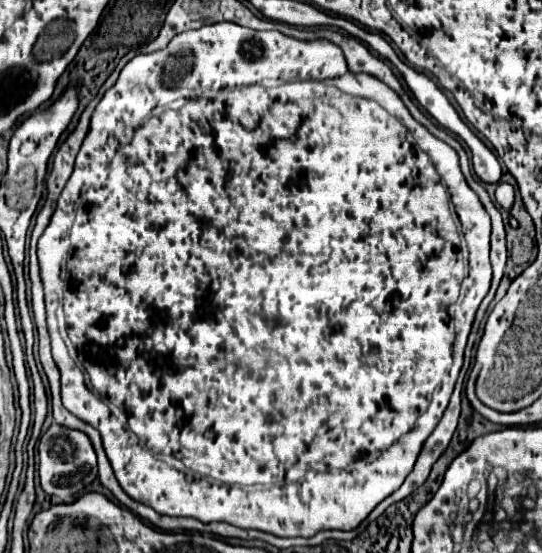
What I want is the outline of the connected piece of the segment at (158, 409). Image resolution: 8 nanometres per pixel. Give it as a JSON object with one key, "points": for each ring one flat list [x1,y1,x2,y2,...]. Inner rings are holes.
{"points":[[223,21,223,23,215,23,215,25,205,25,205,27,201,27,201,29,195,29,195,31,185,31,185,33,181,33,181,35,175,35,175,37,173,37,173,39,171,39,171,41,169,41,169,45,167,45,167,47,165,47,165,49,159,49,159,51,153,51,153,53,141,53,141,55,137,55,137,57,133,57,133,59,131,59,131,61,129,61,129,63,127,63,127,65,125,65,125,67,123,67,123,69,121,69,121,75,119,75,119,79,117,79,117,83,115,83,115,85,113,85,113,87,111,87,111,89,107,89,107,91,105,91,105,95,103,95,103,99,101,99,101,101,99,101,99,105,97,105,97,107,95,107,95,111,93,111,93,117,91,117,91,127,89,127,89,133,87,133,87,135,85,135,85,139,83,139,83,145,81,145,81,149,79,149,79,153,77,153,77,159,75,159,75,169,73,169,73,175,71,175,71,177,69,177,69,181,67,181,67,183,65,183,65,187,63,187,63,191,61,191,61,195,59,195,59,201,57,201,57,209,55,209,55,213,53,213,53,217,51,217,51,221,49,221,49,225,47,225,47,229,45,229,45,231,43,231,43,235,41,235,41,237,39,237,39,245,37,245,37,255,39,255,39,267,41,267,41,281,43,281,43,287,45,287,45,305,47,305,47,329,49,329,49,337,51,337,51,341,53,341,53,359,55,359,55,363,57,363,57,367,59,367,59,371,61,371,61,399,63,399,63,405,65,405,65,407,67,407,67,409,69,409,69,411,71,411,71,413,73,413,73,415,77,415,77,417,79,417,79,419,83,419,83,421,87,421,87,423,91,423,91,425,93,425,93,427,95,427,95,429,97,429,97,431,99,431,99,433,101,433,101,439,103,439,103,449,105,449,105,453,107,453,107,459,109,459,109,463,111,463,111,467,113,467,113,471,115,471,115,477,117,477,117,481,119,481,119,485,121,485,121,487,123,487,123,491,125,491,125,493,127,493,127,495,129,495,129,497,133,497,133,499,137,499,137,501,141,501,141,503,147,503,147,505,149,505,149,507,153,507,153,509,155,509,155,511,157,511,157,513,161,513,161,515,177,515,177,517,195,517,195,519,199,519,199,521,201,521,201,519,209,519,209,523,211,523,211,521,225,521,225,523,231,523,231,525,237,525,237,527,249,527,249,529,261,529,261,531,267,531,267,533,273,533,273,535,277,535,277,537,311,537,311,535,315,535,315,533,317,533,317,531,321,531,321,529,343,529,343,531,349,531,349,529,355,529,355,527,357,527,357,525,359,525,359,523,361,523,361,521,363,521,363,519,365,519,365,517,367,517,367,515,369,515,369,513,371,513,371,511,373,511,373,507,375,507,375,505,377,505,377,503,381,503,381,501,383,501,383,499,385,499,385,497,387,497,387,495,391,495,391,493,393,493,393,491,395,491,395,489,399,489,399,487,401,487,401,483,403,483,403,481,405,481,405,477,407,477,407,475,409,475,409,473,411,473,411,469,413,469,413,463,415,463,415,459,417,459,417,455,419,455,419,451,421,451,421,445,423,445,423,441,425,441,425,439,427,439,427,437,429,437,429,433,431,433,431,431,433,431,433,427,435,427,435,425,437,425,437,423,439,423,439,419,441,419,441,415,443,415,443,411,445,411,445,407,447,407,447,403,449,403,449,397,451,397,451,393,453,393,453,387,455,387,455,381,457,381,457,375,459,375,459,369,461,369,461,368,462,368,462,365,463,365,463,361,464,361,464,360,463,360,463,358,464,358,464,351,465,351,465,348,466,348,466,344,467,344,467,340,468,340,468,336,469,336,469,334,470,334,470,331,471,331,471,327,472,327,472,324,473,324,473,322,474,322,474,319,475,319,475,315,476,315,476,312,477,312,477,310,478,310,478,308,479,308,479,306,480,306,480,304,481,304,481,301,483,301,483,299,484,299,484,297,485,297,485,295,487,295,487,291,489,291,489,285,491,285,491,262,490,262,490,236,491,236,491,220,490,220,490,217,489,217,489,215,487,215,487,211,485,211,485,209,483,209,483,205,481,205,481,201,479,201,479,197,477,197,477,195,475,195,475,193,473,193,473,191,471,191,471,187,469,187,469,185,467,185,467,181,465,181,465,177,463,177,463,175,461,175,461,169,459,169,459,157,457,157,457,153,455,153,455,151,453,151,453,149,451,149,451,147,449,147,449,145,447,145,447,143,445,143,445,141,441,141,441,139,437,139,437,137,435,137,435,135,431,135,431,133,429,133,429,131,427,131,427,129,425,129,425,127,423,127,423,125,419,125,419,123,417,123,417,121,415,121,415,119,413,119,413,117,411,117,411,115,409,115,409,111,407,111,407,107,405,107,405,105,404,105,404,103,403,103,403,101,401,101,401,98,400,98,400,97,399,97,399,95,397,95,397,93,395,93,395,91,393,91,393,90,392,90,392,89,391,89,391,88,389,88,389,87,388,87,388,86,387,86,387,85,385,85,385,84,384,84,384,83,383,83,383,82,382,82,382,81,380,81,380,80,379,80,379,79,377,79,377,78,376,78,376,77,373,77,373,76,372,76,372,75,369,75,369,74,366,74,366,73,353,73,353,72,351,72,351,71,349,71,349,69,348,69,348,66,347,66,347,63,345,63,345,57,343,57,343,51,341,51,341,49,339,49,339,47,337,47,337,45,335,45,335,43,331,43,331,41,327,41,327,39,315,39,315,41,299,41,299,39,293,39,293,37,287,37,287,35,283,35,283,33,279,33,279,31,253,31,253,29,247,29,247,27,241,27,241,25,237,25,237,23,229,23,229,21],[59,333,60,333,60,335,61,335,61,337,62,337,62,338,63,338,63,339,64,339,64,341,65,341,65,343,66,343,66,345,67,345,67,347,68,347,68,350,69,350,69,353,70,353,70,354,71,354,71,355,72,355,72,356,73,356,73,355,77,355,77,354,76,354,76,353,79,353,79,363,81,363,81,365,83,365,83,367,85,367,85,371,86,371,86,372,87,372,87,375,88,375,88,379,91,379,91,385,93,385,93,389,95,389,95,399,97,399,97,401,99,401,99,403,93,403,93,391,91,391,91,389,87,389,87,385,85,385,85,381,83,381,83,375,81,375,81,369,79,369,79,365,77,365,77,363,75,363,75,361,73,361,73,359,71,359,71,357,69,357,69,353,67,353,67,347,65,347,65,345,63,345,63,339,61,339,61,337,59,337]]}

